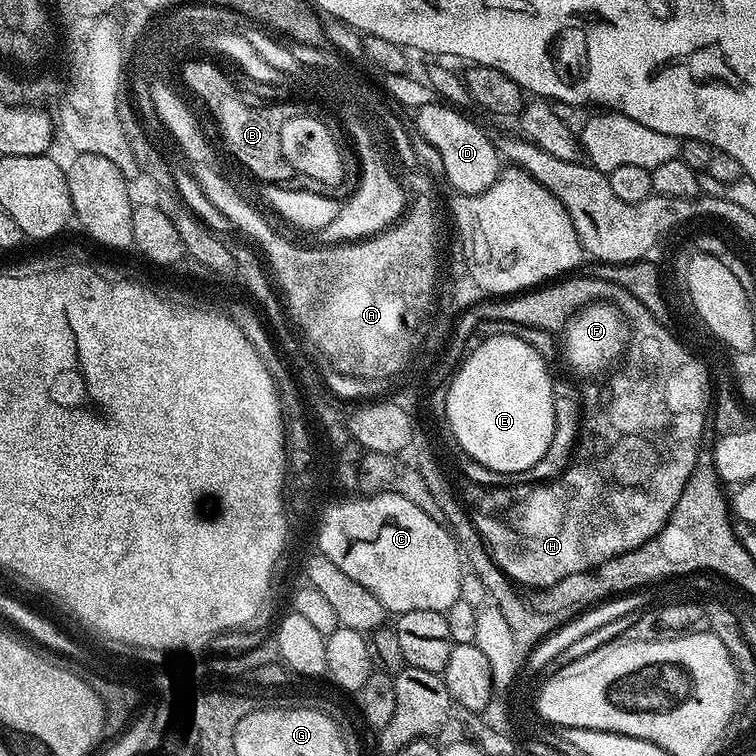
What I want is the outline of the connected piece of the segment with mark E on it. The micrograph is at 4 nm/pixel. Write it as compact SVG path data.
M501 334L479 341L472 353L463 357L448 385L444 420L447 431L452 433L469 460L478 462L495 472L525 472L546 454L554 434L554 406L552 380L548 377L545 357L535 344L522 342L522 338Z

